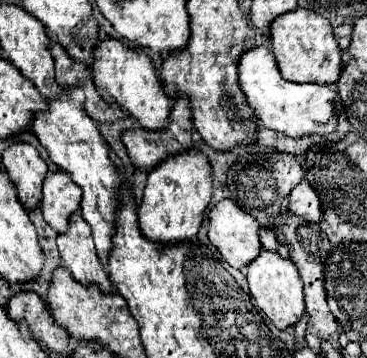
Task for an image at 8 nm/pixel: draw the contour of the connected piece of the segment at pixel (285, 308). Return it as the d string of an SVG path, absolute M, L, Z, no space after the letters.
M262 251L246 269L246 279L250 293L260 307L260 311L274 323L276 329L286 331L288 327L296 325L304 315L304 293L302 293L302 281L298 277L298 269L290 259L280 257L278 253Z

